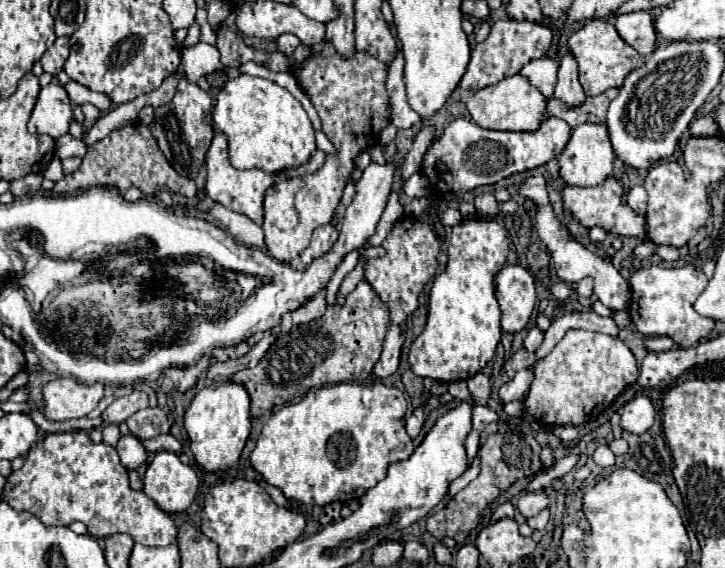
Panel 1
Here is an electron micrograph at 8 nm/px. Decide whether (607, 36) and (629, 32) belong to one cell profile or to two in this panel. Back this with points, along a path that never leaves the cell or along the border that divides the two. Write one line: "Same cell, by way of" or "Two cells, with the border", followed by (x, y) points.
Two cells, with the border (613, 21), (614, 28), (618, 31), (620, 38), (626, 44), (632, 46), (638, 54), (646, 58)

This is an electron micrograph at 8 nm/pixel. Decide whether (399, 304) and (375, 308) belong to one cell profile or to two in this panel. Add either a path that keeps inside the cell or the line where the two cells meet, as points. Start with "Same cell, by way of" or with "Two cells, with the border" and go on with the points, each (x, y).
Two cells, with the border (364, 278), (374, 288), (382, 302), (388, 305), (391, 320), (390, 330), (386, 334), (380, 359), (374, 364), (372, 378)

